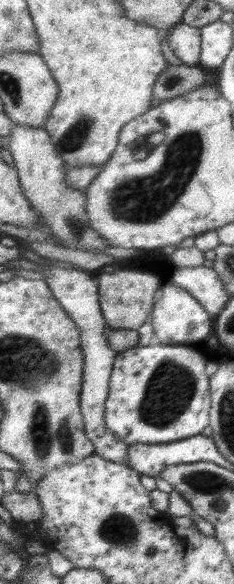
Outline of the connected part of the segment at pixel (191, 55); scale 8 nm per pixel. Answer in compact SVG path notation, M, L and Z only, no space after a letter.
M181 21L171 28L161 31L164 47L172 49L181 63L187 66L199 66L201 53L201 29Z

